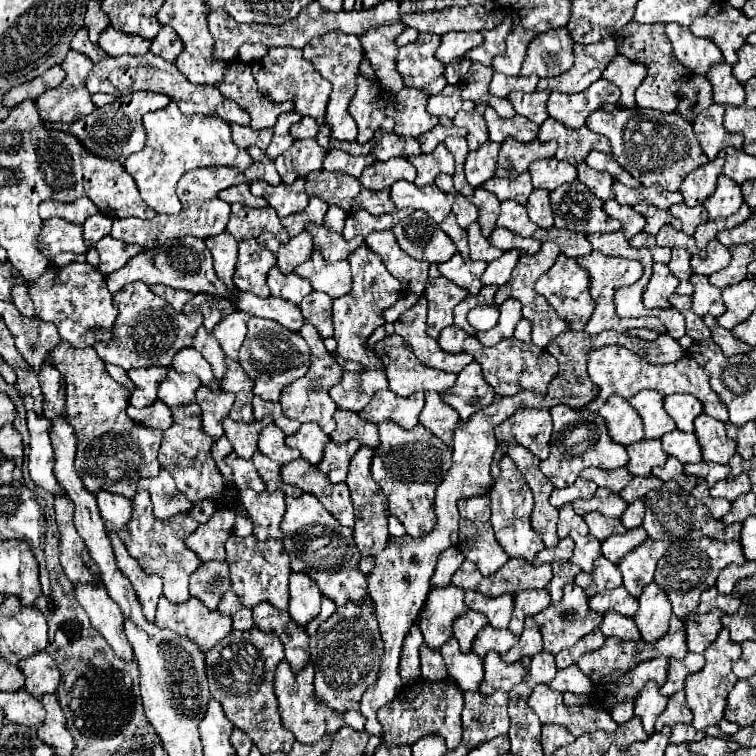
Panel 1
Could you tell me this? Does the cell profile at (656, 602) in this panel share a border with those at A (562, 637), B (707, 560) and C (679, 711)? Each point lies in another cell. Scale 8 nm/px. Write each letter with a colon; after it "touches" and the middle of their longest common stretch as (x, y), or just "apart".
A: apart
B: touches (666, 594)
C: apart

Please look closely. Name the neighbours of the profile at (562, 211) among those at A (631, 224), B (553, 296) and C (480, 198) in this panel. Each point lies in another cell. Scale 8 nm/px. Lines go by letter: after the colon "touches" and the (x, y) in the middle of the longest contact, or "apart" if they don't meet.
A: touches (611, 217)
B: apart
C: apart

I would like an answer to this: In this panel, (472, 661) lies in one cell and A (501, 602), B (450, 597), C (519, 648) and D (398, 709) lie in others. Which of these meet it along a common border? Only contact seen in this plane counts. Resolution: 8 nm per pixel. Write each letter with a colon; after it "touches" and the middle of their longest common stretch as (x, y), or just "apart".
A: apart
B: touches (445, 642)
C: apart
D: touches (455, 684)

